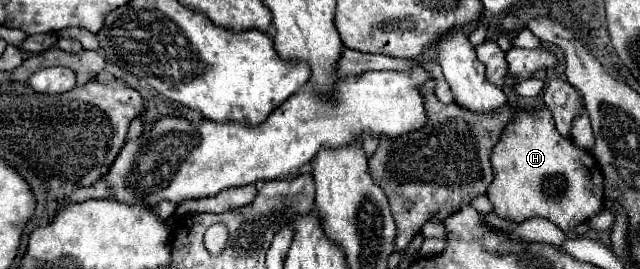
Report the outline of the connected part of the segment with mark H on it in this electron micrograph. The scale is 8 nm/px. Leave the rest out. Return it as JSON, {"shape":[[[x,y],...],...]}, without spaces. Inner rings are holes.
{"shape":[[[538,108],[534,112],[520,112],[514,118],[514,122],[508,124],[506,130],[502,132],[498,144],[492,150],[490,162],[494,168],[494,180],[488,186],[486,196],[492,202],[492,212],[498,214],[500,218],[524,222],[528,218],[540,216],[554,222],[562,232],[570,232],[584,220],[598,214],[604,204],[604,188],[602,188],[604,176],[600,172],[598,160],[592,156],[592,152],[578,148],[572,142],[572,138],[558,134],[548,108]]]}

